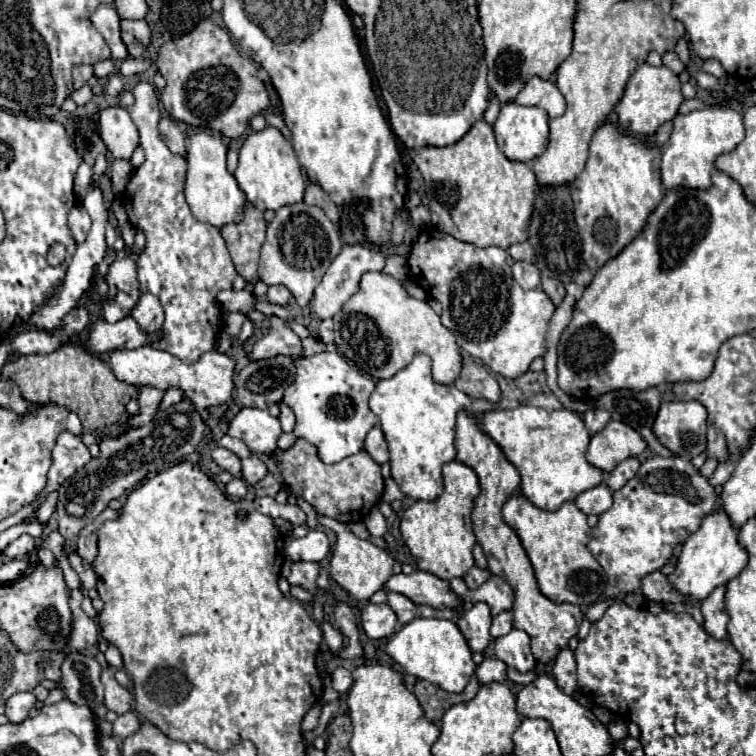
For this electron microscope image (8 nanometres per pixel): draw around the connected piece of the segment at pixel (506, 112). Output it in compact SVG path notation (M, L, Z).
M508 102L500 108L494 132L508 160L530 162L548 146L548 114L542 108Z

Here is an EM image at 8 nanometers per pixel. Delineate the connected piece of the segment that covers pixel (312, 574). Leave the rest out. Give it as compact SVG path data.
M288 562L292 568L292 574L288 578L290 586L300 586L308 590L312 596L316 594L316 578L320 572L320 566L314 562Z

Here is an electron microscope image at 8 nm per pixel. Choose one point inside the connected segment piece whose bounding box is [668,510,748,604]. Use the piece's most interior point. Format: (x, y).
(711, 557)

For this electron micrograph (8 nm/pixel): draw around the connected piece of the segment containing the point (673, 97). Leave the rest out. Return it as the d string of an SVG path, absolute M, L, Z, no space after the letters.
M642 64L630 76L630 80L624 88L624 96L616 104L614 112L618 114L620 128L642 138L642 136L652 136L658 130L658 126L672 120L682 102L684 102L684 96L680 92L680 80L674 72L668 72L668 68L664 68L664 66L656 68L650 64Z

